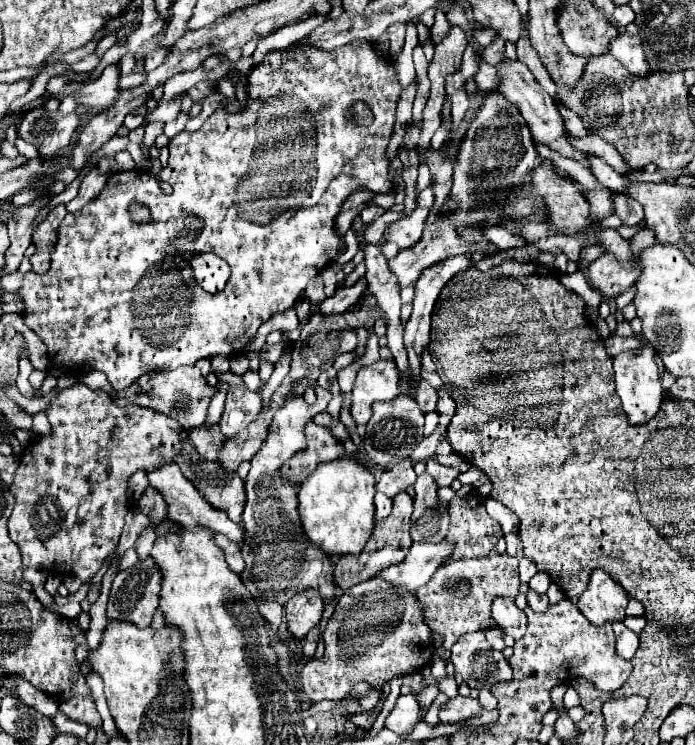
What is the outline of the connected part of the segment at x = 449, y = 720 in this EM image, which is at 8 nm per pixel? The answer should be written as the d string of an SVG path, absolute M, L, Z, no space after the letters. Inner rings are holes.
M456 696L450 698L448 704L442 706L440 710L440 722L444 724L460 724L476 714L480 714L484 708L480 704L480 700L472 698L472 696Z

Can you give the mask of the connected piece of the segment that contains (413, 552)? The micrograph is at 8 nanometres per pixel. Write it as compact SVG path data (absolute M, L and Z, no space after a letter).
M446 540L440 544L412 544L408 556L400 564L388 566L388 570L382 570L376 576L396 588L414 592L428 582L440 562L452 554L452 548L454 546Z

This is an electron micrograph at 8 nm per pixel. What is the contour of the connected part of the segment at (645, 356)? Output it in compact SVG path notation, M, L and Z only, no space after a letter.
M644 344L642 348L630 350L626 354L618 354L614 358L614 382L616 382L616 394L622 400L622 408L628 416L628 422L644 424L650 418L656 416L660 404L662 404L662 386L660 386L660 366L658 366L658 354L650 344Z

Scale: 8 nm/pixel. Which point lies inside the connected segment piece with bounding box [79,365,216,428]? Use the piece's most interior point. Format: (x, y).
(184, 390)

